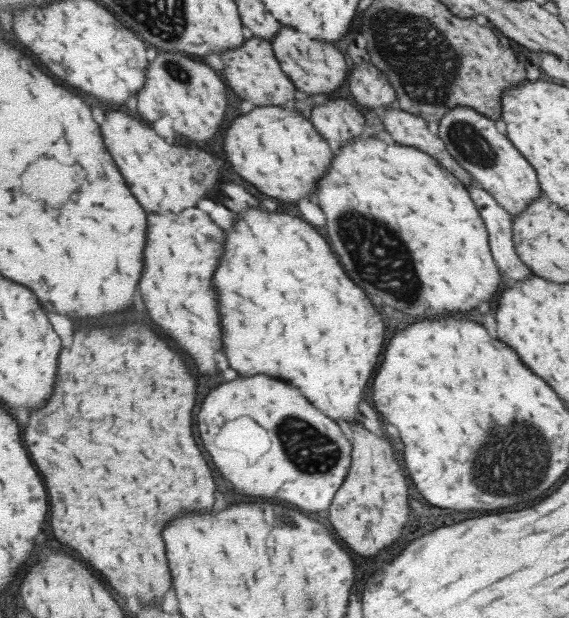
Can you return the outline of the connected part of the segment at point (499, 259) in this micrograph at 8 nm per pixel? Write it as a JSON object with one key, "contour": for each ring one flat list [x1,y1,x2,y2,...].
{"contour":[[473,178,468,187,468,194,488,227,490,253,498,271,503,272,505,276,503,282,511,284,515,280,530,276,532,272,517,256,513,246,510,214,503,210,487,191,478,186]]}

